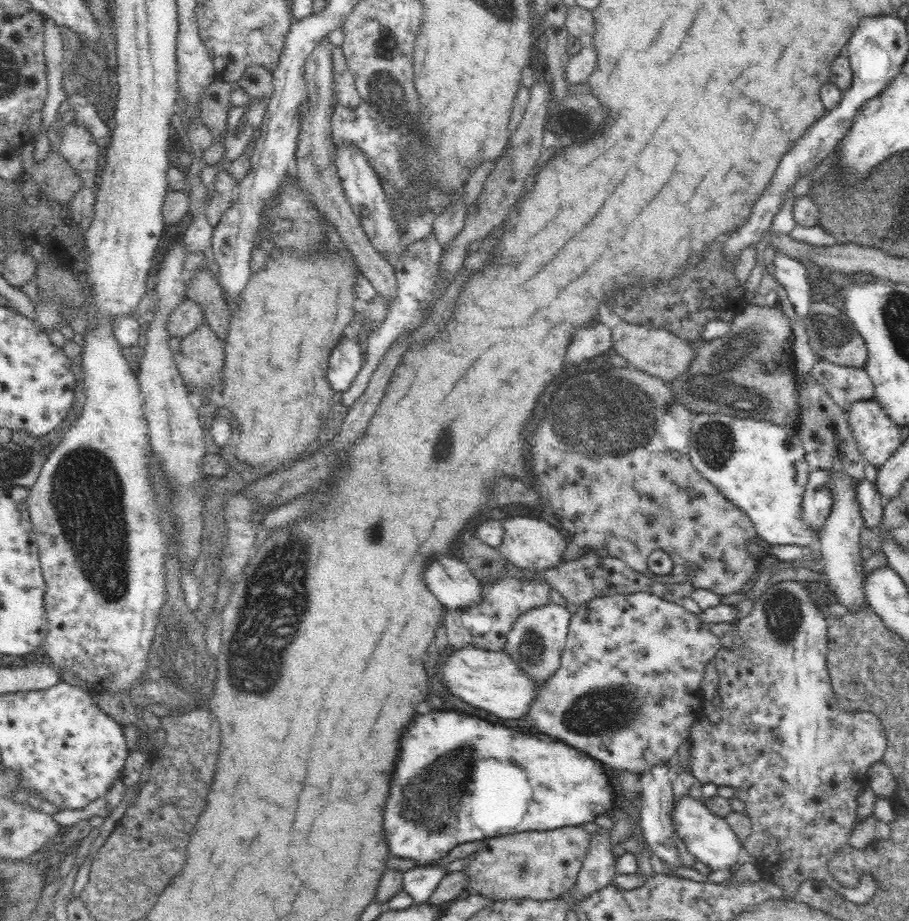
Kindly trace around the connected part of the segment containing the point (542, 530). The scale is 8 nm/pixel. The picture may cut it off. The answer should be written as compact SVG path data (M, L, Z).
M508 515L503 519L503 523L504 534L499 551L507 562L532 572L545 571L562 562L562 555L570 538L562 536L557 522L552 522L550 526L548 522L538 518L524 518L524 516L513 518Z

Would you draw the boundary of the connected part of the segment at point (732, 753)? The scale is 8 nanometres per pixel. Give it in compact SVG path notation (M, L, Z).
M781 581L774 583L770 586L770 588L767 590L766 594L764 594L759 600L754 603L752 611L746 615L743 614L740 616L740 619L735 623L737 627L737 631L742 637L742 640L744 641L743 644L738 649L735 649L733 653L729 653L729 651L721 647L720 650L717 652L716 657L714 657L712 660L714 662L714 665L716 665L716 669L718 670L718 678L719 678L719 690L718 693L720 695L720 702L718 703L720 707L720 719L718 723L711 723L706 720L702 720L700 722L694 722L691 728L690 738L688 740L688 750L691 753L691 769L693 775L701 782L701 784L706 784L709 782L714 782L714 784L717 784L718 786L732 786L732 788L736 789L736 797L742 800L742 802L745 804L745 812L748 815L748 818L751 820L751 833L744 842L743 853L747 853L747 856L749 856L750 860L758 865L758 868L761 870L762 874L766 874L768 878L770 878L770 881L766 879L766 882L770 882L774 885L778 885L778 887L782 888L782 894L783 898L786 899L792 899L796 897L796 890L798 888L798 885L800 885L802 882L805 882L808 879L815 879L826 882L830 888L836 890L838 894L842 894L846 899L852 900L852 902L856 902L856 904L866 904L875 894L877 894L877 891L879 889L876 889L876 884L874 882L862 882L860 886L862 886L862 894L858 893L855 888L846 887L844 885L841 885L838 883L832 875L830 875L830 872L828 872L828 859L830 858L831 854L833 852L836 852L837 850L840 850L842 847L849 847L851 844L849 844L850 840L850 833L854 830L854 827L862 820L859 820L859 816L857 813L858 810L858 792L860 792L860 788L862 788L862 781L865 777L858 775L858 772L856 770L860 770L858 768L858 764L866 764L866 768L870 768L870 764L874 762L874 760L880 760L882 761L882 758L885 753L885 748L888 746L887 742L887 733L886 730L883 728L883 724L881 723L881 720L876 716L876 714L861 710L861 711L846 711L846 709L840 707L838 704L838 699L836 699L836 695L834 694L833 686L831 685L831 678L829 677L829 671L827 668L827 646L828 646L828 636L827 636L827 620L823 616L823 613L819 610L819 608L816 606L815 602L813 601L814 598L810 595L811 592L807 589L805 586L806 582L800 582L800 581Z

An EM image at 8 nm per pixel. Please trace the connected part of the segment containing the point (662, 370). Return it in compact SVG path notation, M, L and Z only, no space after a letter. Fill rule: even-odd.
M618 324L611 334L614 350L623 356L630 365L647 372L650 376L660 377L665 383L671 383L677 376L688 370L693 361L695 350L690 342L682 340L677 334L663 328L649 325Z

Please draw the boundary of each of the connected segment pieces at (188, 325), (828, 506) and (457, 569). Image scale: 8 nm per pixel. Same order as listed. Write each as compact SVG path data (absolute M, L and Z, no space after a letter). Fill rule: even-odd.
M186 297L170 314L167 331L171 337L184 338L187 334L194 332L204 320L202 307L191 298Z
M812 470L809 472L809 479L805 486L801 504L800 518L812 530L820 530L832 510L832 493L828 486L830 475L831 471L827 470Z
M440 556L426 568L424 582L447 611L466 610L482 600L481 582L468 563L454 556Z

